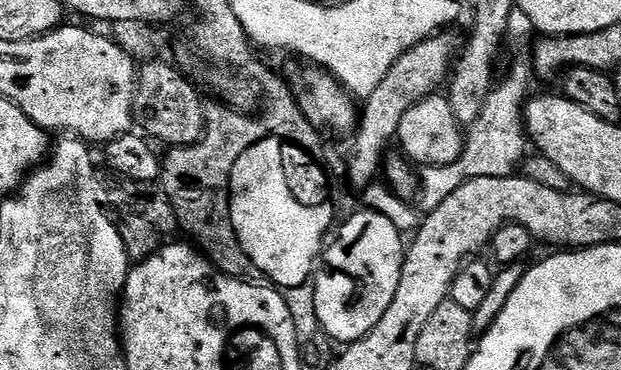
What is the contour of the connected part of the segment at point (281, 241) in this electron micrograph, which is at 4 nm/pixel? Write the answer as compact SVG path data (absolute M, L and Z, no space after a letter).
M267 138L238 158L231 173L231 220L243 250L255 266L273 285L285 290L311 279L324 236L334 220L334 208L328 200L310 207L294 198L286 179L282 145L281 139Z

